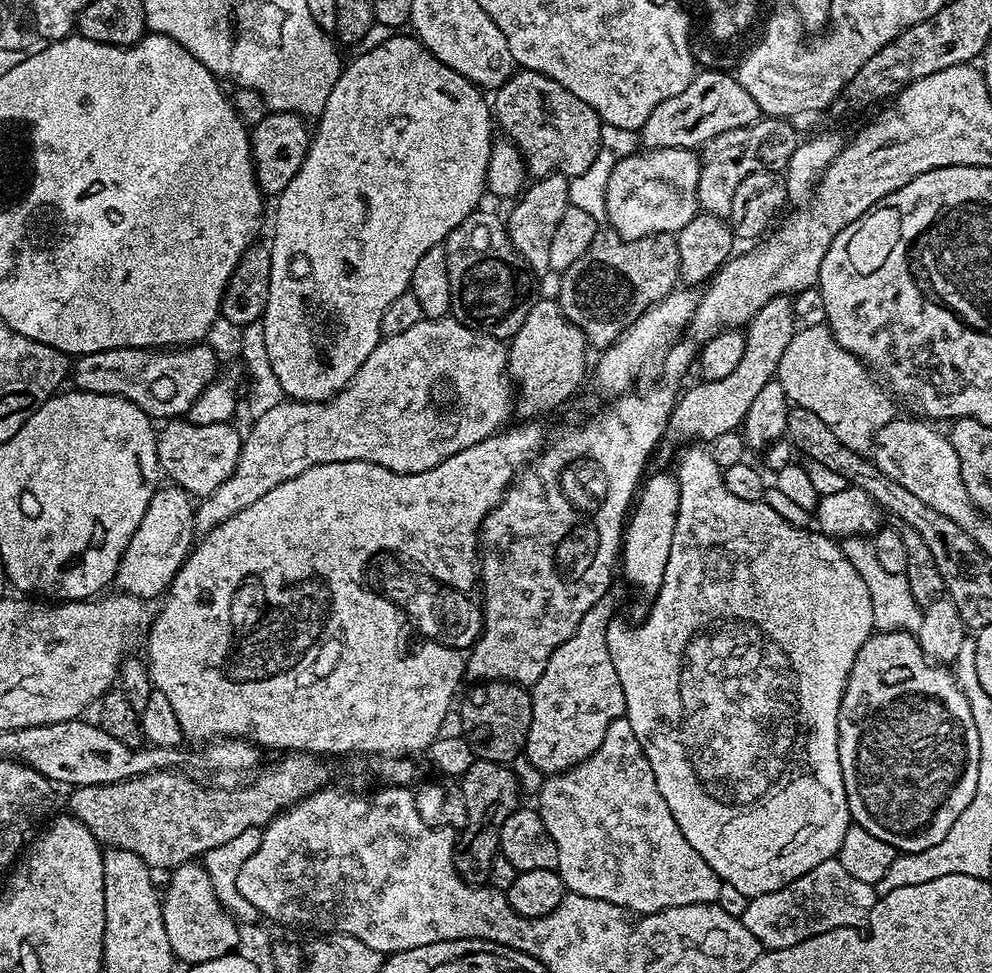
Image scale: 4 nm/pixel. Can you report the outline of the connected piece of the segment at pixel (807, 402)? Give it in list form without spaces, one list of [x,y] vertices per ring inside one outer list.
[[[824,322],[797,329],[776,371],[776,379],[793,405],[813,411],[843,445],[863,453],[873,447],[878,430],[898,414],[893,397],[885,389],[880,390],[869,377],[864,362],[838,346],[831,328]]]

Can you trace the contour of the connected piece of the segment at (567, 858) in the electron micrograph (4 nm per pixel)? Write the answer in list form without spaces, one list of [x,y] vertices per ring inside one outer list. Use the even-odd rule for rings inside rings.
[[[627,718],[610,722],[602,746],[588,760],[566,772],[549,775],[545,780],[548,781],[540,788],[538,811],[546,830],[550,830],[550,838],[558,846],[558,871],[568,892],[614,902],[614,906],[627,908],[632,914],[719,901],[720,875],[686,842],[686,834],[678,830],[678,822],[674,822],[666,798],[658,794],[654,770],[650,770],[650,762],[638,738],[634,738],[634,726],[630,726]]]

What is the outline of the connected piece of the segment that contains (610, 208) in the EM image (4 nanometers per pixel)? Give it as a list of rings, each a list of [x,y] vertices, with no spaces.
[[[691,148],[637,150],[614,166],[606,186],[606,217],[611,231],[633,240],[659,232],[682,230],[701,211],[698,202],[700,158]]]

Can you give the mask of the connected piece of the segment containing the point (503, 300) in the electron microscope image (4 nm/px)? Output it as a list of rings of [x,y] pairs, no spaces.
[[[485,210],[469,214],[443,243],[450,278],[451,315],[468,328],[510,340],[521,329],[536,298],[534,274],[510,242],[505,223]]]

